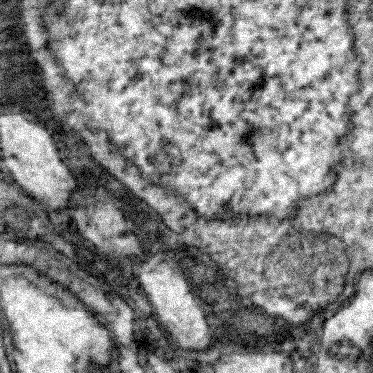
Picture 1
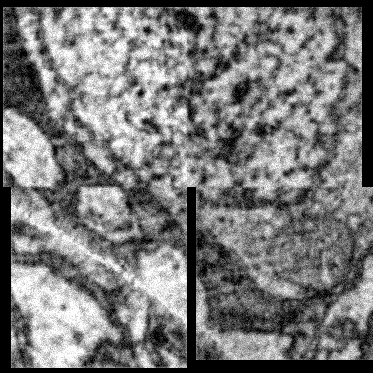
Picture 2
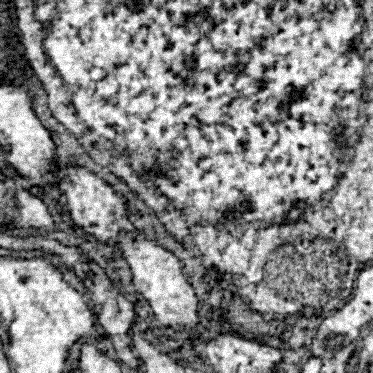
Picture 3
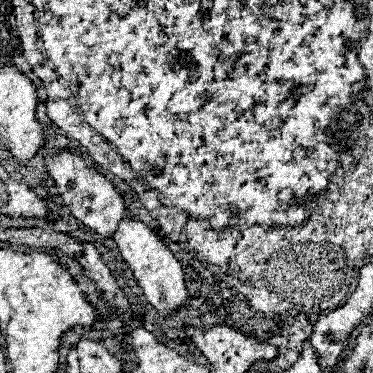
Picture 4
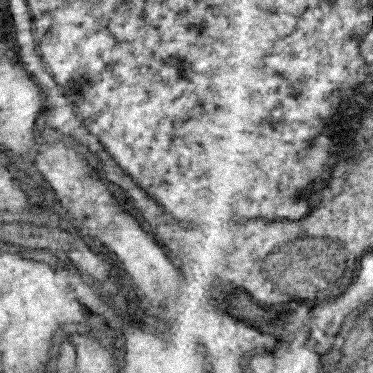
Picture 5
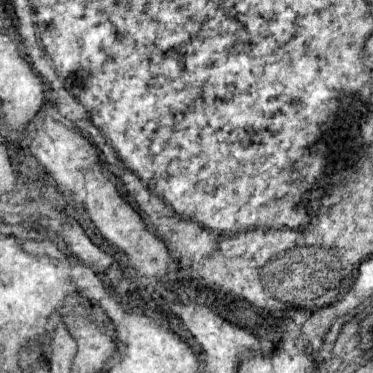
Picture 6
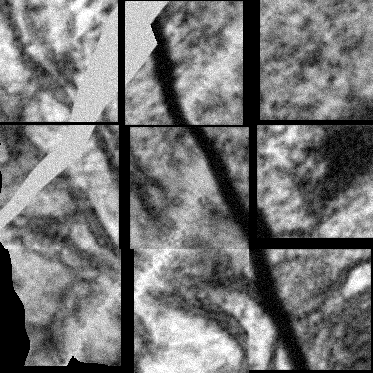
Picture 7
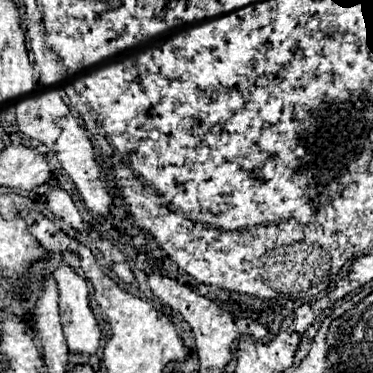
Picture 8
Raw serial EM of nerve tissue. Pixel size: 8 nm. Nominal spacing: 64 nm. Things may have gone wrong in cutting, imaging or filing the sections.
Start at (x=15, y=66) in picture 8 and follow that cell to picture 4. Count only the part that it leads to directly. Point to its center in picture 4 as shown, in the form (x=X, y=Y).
(x=11, y=110)

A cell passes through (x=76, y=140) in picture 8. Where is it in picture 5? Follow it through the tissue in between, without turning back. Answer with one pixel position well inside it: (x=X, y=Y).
(x=145, y=259)

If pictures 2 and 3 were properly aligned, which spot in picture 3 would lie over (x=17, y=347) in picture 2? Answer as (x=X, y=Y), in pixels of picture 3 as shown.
(x=2, y=350)

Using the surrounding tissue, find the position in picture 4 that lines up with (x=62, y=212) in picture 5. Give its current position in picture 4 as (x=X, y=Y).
(x=64, y=205)

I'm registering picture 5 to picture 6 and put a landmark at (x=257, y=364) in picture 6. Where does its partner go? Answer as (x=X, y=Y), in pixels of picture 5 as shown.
(x=259, y=357)

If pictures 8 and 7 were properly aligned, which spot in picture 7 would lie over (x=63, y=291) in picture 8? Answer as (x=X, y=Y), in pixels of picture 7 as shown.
(x=82, y=305)

